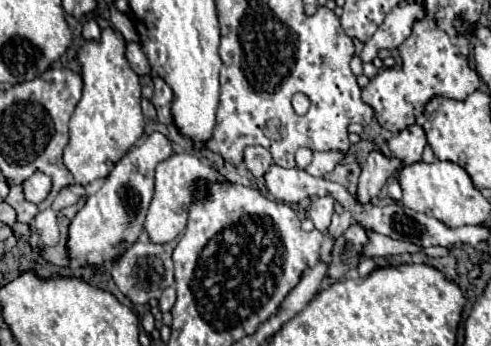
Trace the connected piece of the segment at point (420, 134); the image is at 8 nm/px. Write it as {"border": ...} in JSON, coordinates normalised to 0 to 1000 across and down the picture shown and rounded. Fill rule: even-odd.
{"border":[[[839,361],[790,408],[798,454],[815,460],[823,483],[851,471],[859,460],[864,425],[868,425],[868,390],[855,361]]]}

